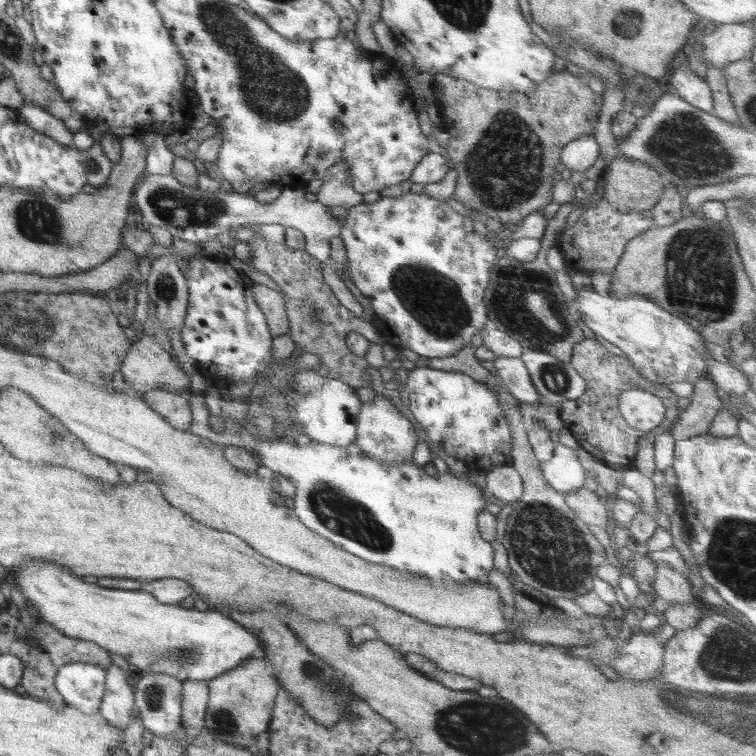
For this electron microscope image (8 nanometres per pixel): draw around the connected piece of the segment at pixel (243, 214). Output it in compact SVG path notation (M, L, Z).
M146 176L134 186L132 196L136 202L138 217L147 227L160 226L172 236L188 242L205 242L228 232L234 226L246 224L281 224L298 229L305 238L305 251L319 261L330 258L330 238L339 236L342 222L338 221L325 204L305 197L305 188L283 187L280 196L270 204L260 204L252 195L226 191L202 190L200 187L183 185L174 176Z

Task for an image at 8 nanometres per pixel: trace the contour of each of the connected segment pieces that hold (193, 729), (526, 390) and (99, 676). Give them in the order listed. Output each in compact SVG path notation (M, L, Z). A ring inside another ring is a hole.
M185 680L182 688L182 722L188 739L194 740L205 732L205 712L208 704L208 683L203 680Z
M483 344L477 348L475 358L479 362L494 362L497 372L496 377L500 379L504 389L516 400L528 404L543 403L542 396L538 393L538 390L535 390L528 369L526 369L526 365L524 365L520 357L498 358Z
M72 662L59 667L54 684L68 707L98 714L106 694L106 674L100 665Z

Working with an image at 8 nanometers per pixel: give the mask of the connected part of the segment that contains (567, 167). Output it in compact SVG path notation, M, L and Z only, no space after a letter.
M593 135L580 137L562 147L560 152L560 168L562 171L584 172L596 162L600 156L600 146Z

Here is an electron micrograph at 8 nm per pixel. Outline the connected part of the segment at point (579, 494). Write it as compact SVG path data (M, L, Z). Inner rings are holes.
M582 486L574 492L564 493L564 500L587 525L594 524L604 529L613 525L609 504L600 503L600 497L594 491Z

